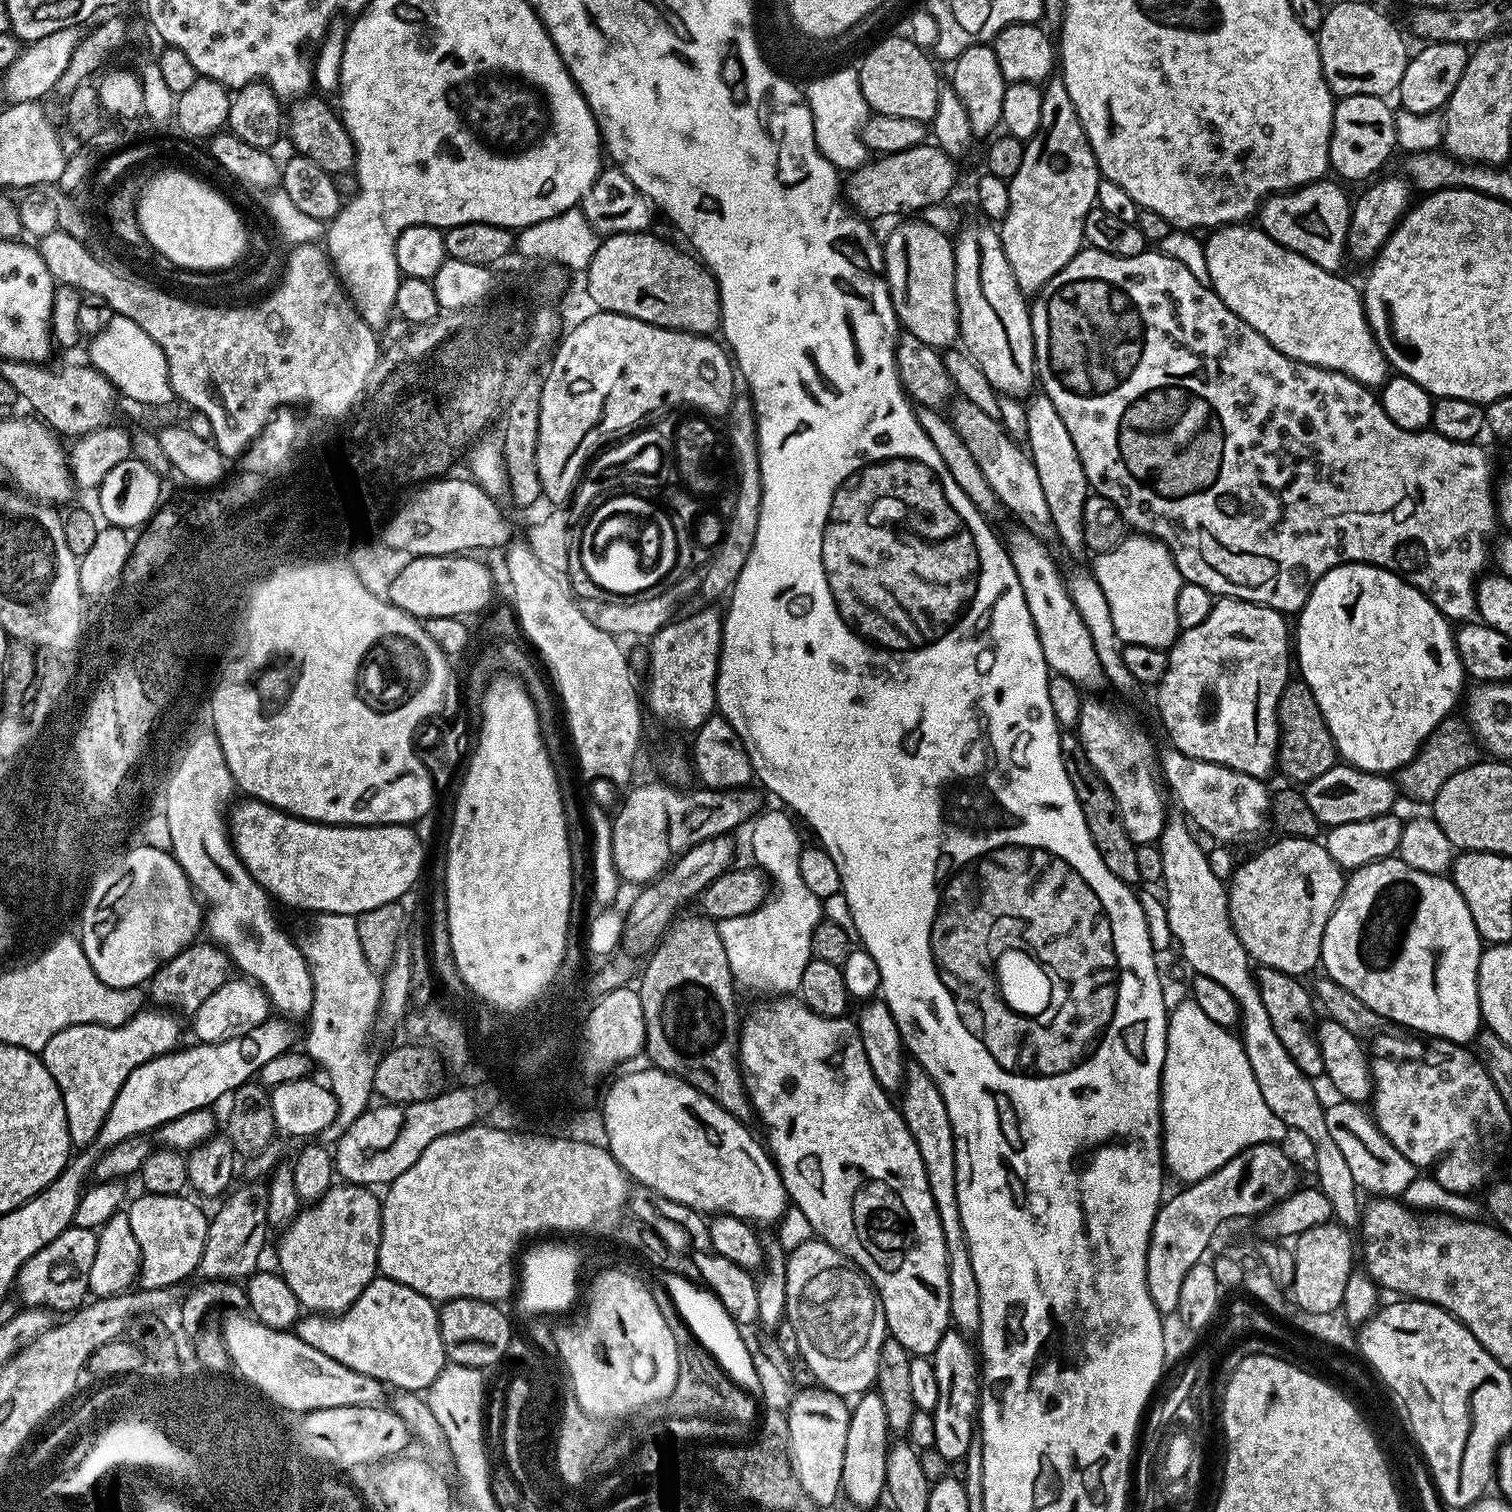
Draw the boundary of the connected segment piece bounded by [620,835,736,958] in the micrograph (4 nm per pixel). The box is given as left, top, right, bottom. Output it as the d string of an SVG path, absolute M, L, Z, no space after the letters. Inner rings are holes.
M731 835L715 836L694 845L689 852L675 857L674 863L667 871L637 891L640 893L637 894L636 901L629 906L624 916L624 932L620 938L621 945L630 955L643 957L653 941L668 930L677 915L676 908L682 907L687 900L695 901L709 884L713 884L720 875L733 867L736 844L732 839Z

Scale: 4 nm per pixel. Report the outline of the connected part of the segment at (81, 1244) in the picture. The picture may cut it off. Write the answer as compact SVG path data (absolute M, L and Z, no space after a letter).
M70 1227L54 1242L42 1246L20 1268L14 1285L25 1307L47 1308L56 1314L68 1314L85 1303L89 1295L90 1266L94 1266L96 1232L91 1228Z

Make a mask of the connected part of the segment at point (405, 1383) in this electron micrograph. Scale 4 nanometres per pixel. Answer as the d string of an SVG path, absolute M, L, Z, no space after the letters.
M387 1278L372 1280L342 1313L301 1315L294 1325L294 1331L302 1338L302 1342L314 1346L314 1350L330 1354L334 1362L342 1362L342 1366L350 1366L350 1370L358 1370L358 1374L366 1374L385 1386L393 1384L393 1389L405 1392L423 1393L434 1382L434 1378L438 1378L446 1363L437 1305L410 1290L410 1286L402 1286Z

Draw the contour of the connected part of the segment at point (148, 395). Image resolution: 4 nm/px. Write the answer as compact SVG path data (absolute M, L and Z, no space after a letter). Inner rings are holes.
M113 314L106 330L91 337L87 343L87 363L98 369L121 397L129 396L140 404L173 403L166 354L162 354L162 346L158 346L158 342L154 342L154 338L150 338L138 322L130 322L130 318Z

